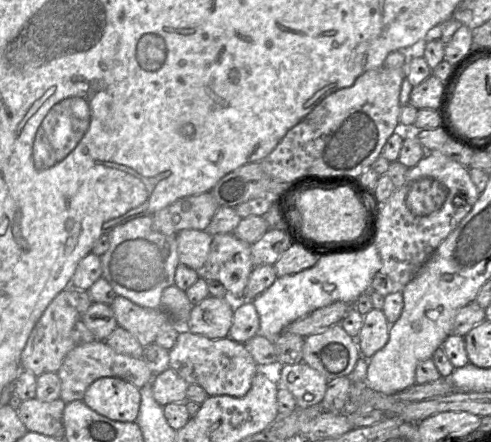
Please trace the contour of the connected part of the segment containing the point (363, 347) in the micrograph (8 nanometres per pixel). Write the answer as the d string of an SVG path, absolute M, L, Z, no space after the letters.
M373 308L365 316L363 326L355 339L361 356L371 358L389 340L390 324L383 310Z

